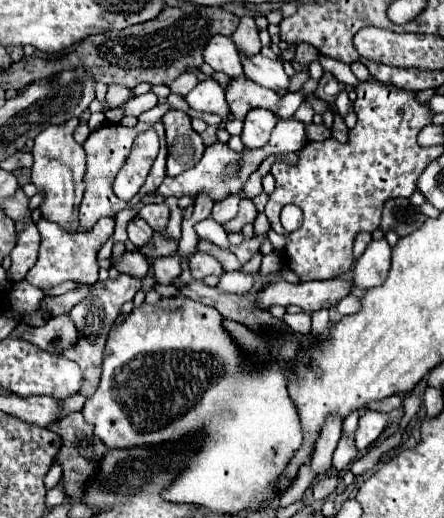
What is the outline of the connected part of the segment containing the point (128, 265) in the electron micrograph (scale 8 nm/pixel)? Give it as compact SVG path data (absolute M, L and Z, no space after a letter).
M125 252L121 260L115 260L115 258L111 258L111 260L113 260L113 266L117 266L119 272L125 272L125 274L135 276L139 280L147 278L149 264L147 264L147 260L145 260L145 256L141 252L135 252L135 254Z

